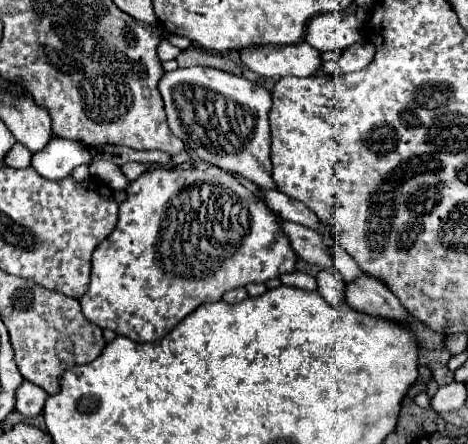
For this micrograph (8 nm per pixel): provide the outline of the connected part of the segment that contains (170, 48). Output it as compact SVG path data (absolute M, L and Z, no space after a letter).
M163 33L161 43L159 43L159 47L157 47L157 55L159 55L159 59L161 59L161 61L175 59L175 57L179 55L179 51L181 51L181 49L177 49L175 45L171 45L171 43L169 43L169 37Z

